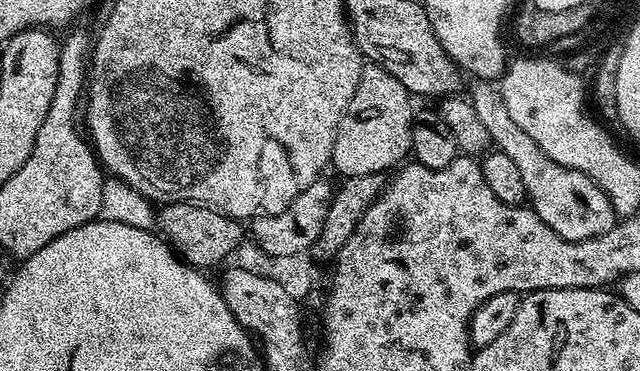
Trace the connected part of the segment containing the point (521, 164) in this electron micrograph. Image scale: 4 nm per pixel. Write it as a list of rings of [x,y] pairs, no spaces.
[[[489,81],[470,82],[467,98],[469,104],[475,109],[479,121],[483,121],[487,128],[490,144],[496,150],[507,153],[507,158],[515,164],[515,170],[523,181],[525,198],[528,206],[541,218],[546,225],[559,237],[572,243],[579,243],[594,239],[616,227],[619,222],[617,210],[611,205],[609,198],[591,177],[573,169],[560,167],[541,149],[515,121],[511,121],[511,113],[507,113],[507,105],[503,101],[500,90]]]

